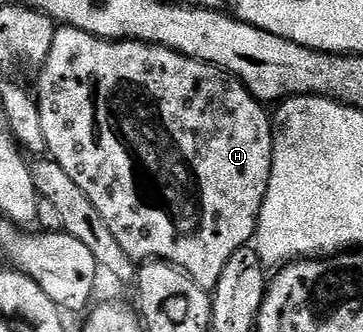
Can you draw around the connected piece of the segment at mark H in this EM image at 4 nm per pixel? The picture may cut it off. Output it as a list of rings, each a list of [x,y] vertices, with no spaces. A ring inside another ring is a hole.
[[[71,25],[55,28],[52,47],[42,58],[38,71],[36,100],[40,111],[40,127],[44,127],[46,153],[56,164],[64,167],[65,173],[75,181],[76,187],[80,187],[80,191],[84,191],[84,195],[92,199],[92,207],[96,207],[104,223],[108,223],[108,228],[120,247],[124,247],[124,251],[128,251],[128,255],[136,263],[155,259],[172,263],[183,269],[202,289],[213,291],[220,279],[220,271],[228,267],[228,259],[232,259],[238,249],[247,248],[253,242],[254,231],[258,228],[258,216],[264,195],[268,191],[274,158],[275,126],[272,124],[271,114],[270,117],[266,114],[267,106],[253,97],[237,77],[233,77],[225,69],[209,65],[207,61],[197,61],[180,55],[175,49],[150,45],[146,41],[111,41],[88,31],[80,31]]]

